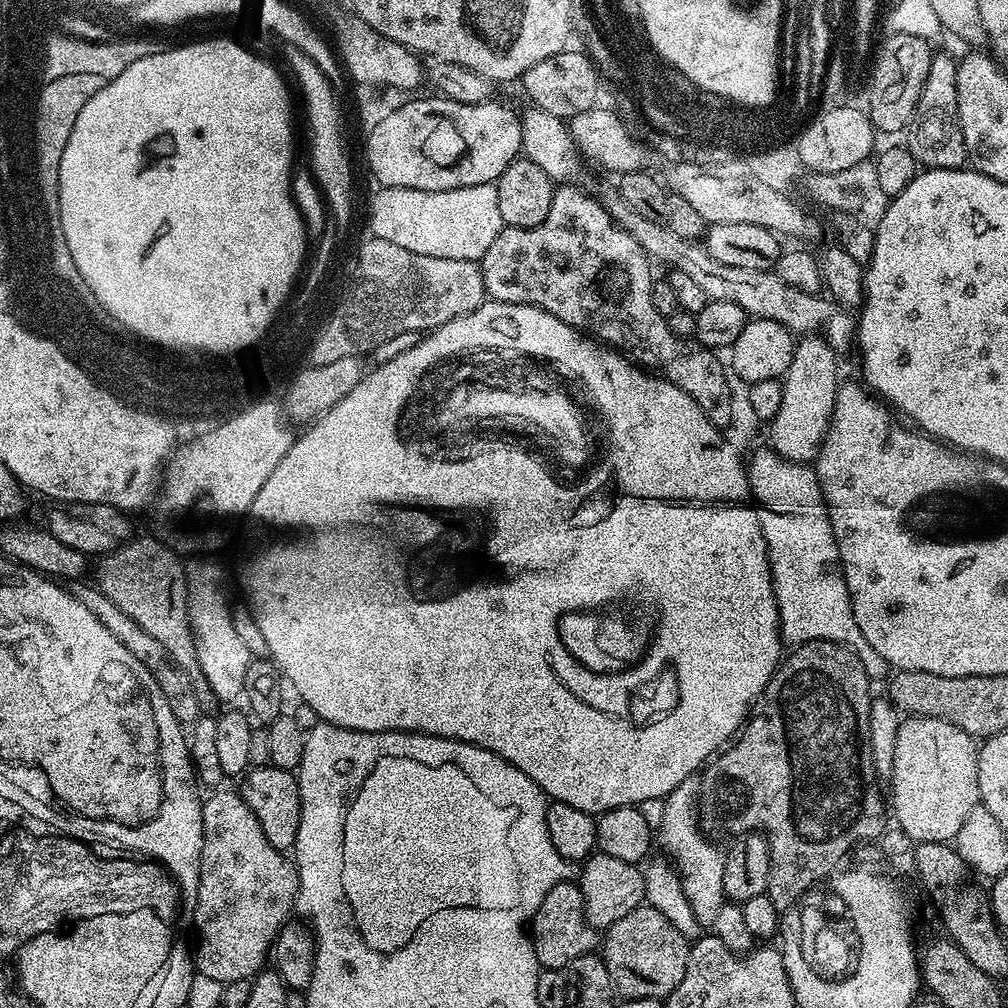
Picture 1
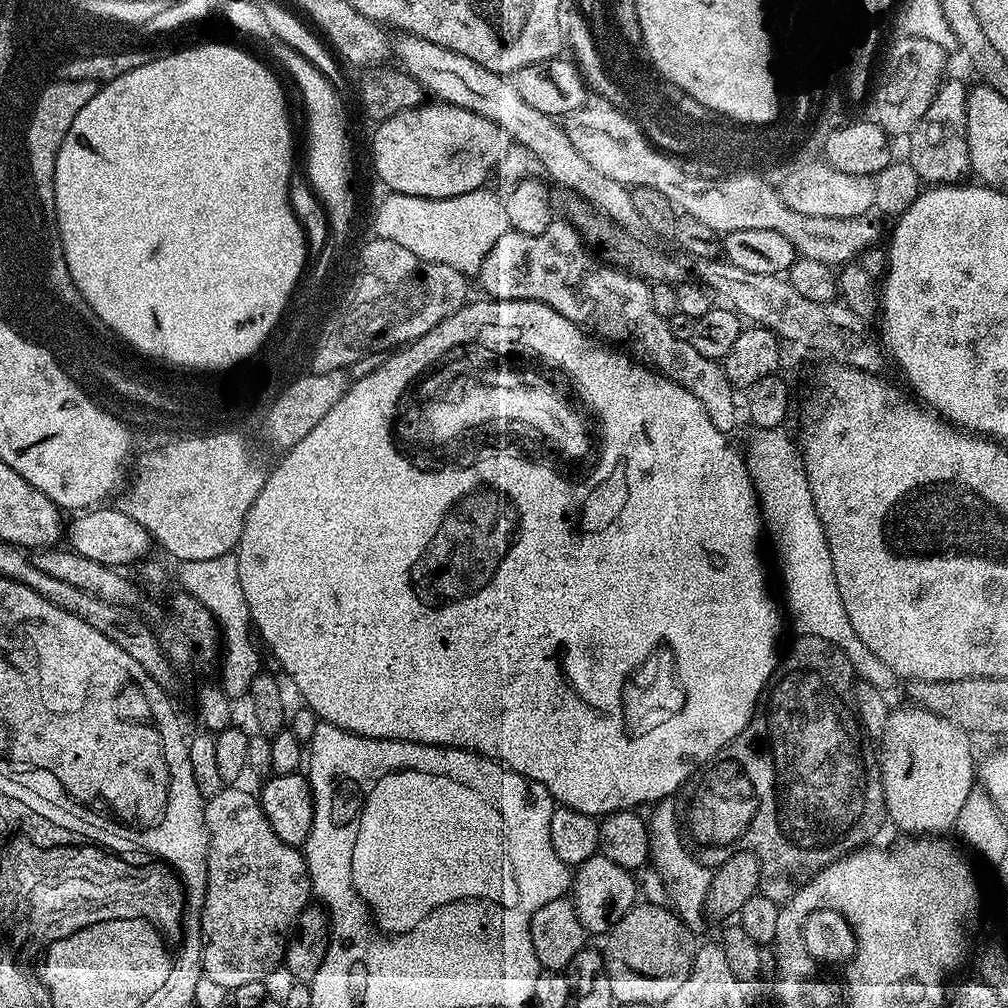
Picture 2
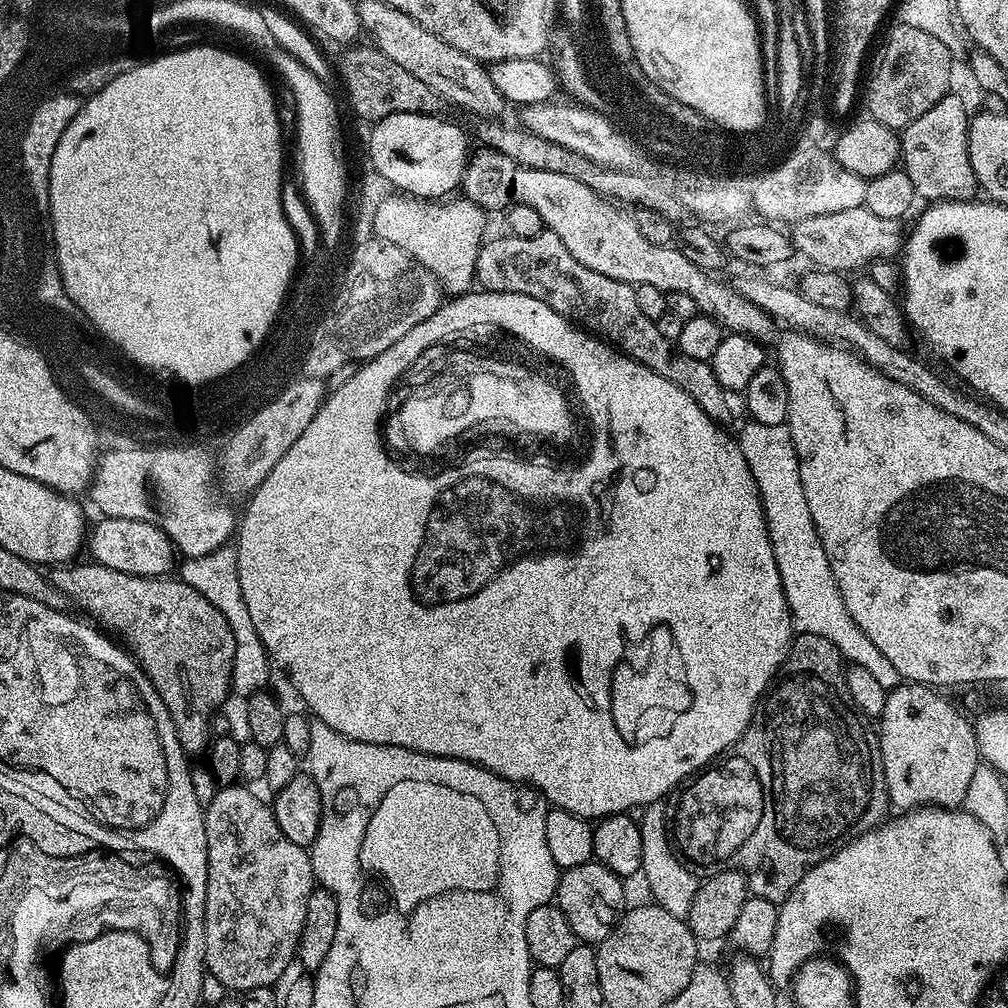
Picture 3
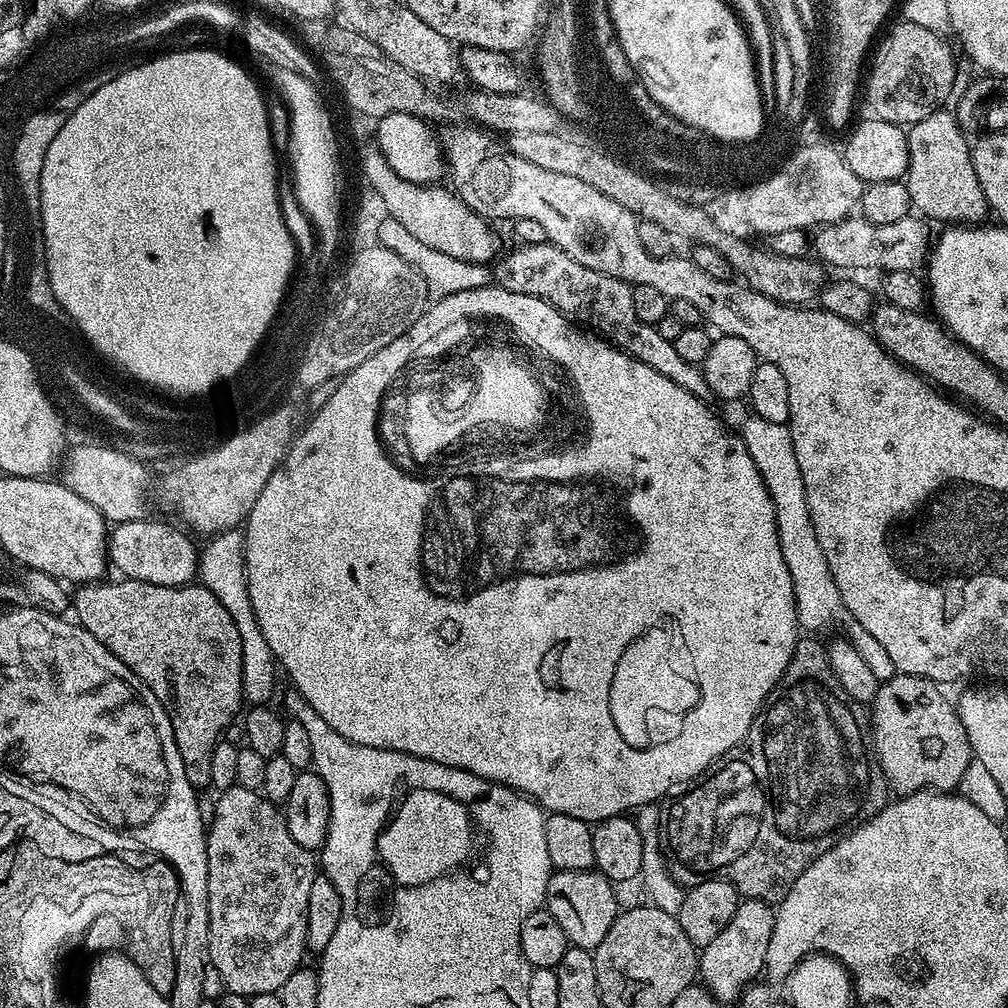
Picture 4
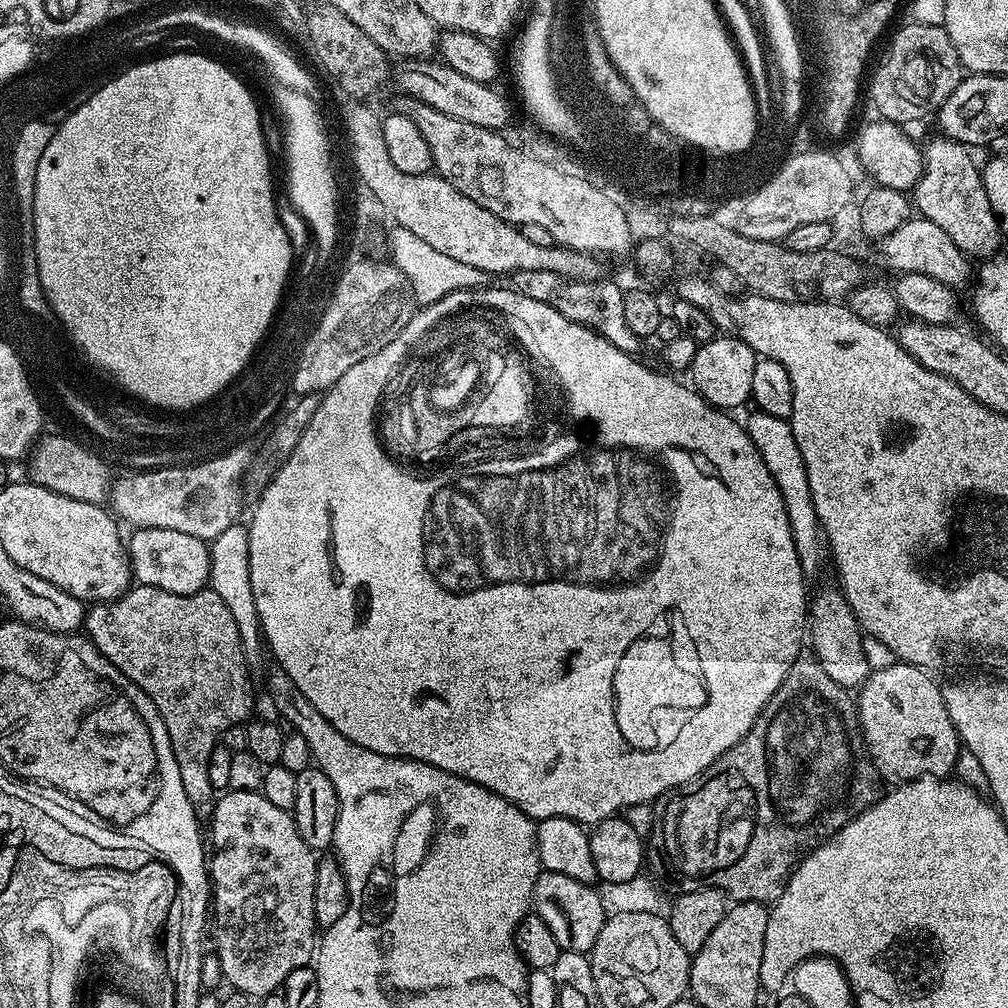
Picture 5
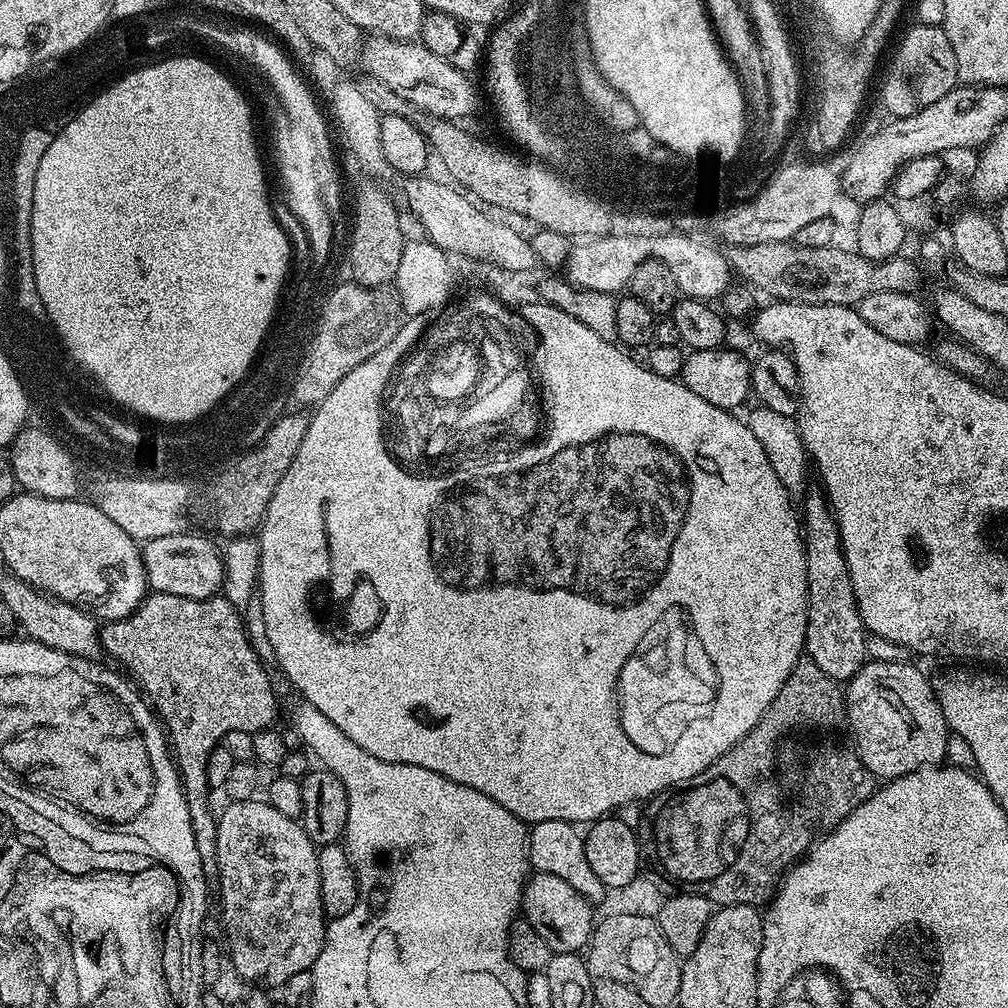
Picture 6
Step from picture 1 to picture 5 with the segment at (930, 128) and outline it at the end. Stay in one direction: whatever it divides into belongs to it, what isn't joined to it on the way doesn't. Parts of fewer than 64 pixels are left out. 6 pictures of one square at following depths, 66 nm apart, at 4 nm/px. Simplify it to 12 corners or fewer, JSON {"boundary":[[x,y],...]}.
{"boundary":[[965,145],[922,148],[910,193],[969,258],[1001,251],[1000,224]]}

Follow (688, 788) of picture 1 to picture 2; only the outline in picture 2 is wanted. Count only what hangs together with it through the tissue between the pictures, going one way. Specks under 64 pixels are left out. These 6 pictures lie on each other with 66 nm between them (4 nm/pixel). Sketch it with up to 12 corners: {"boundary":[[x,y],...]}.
{"boundary":[[657,801],[649,859],[694,934],[708,923],[713,871],[684,846],[678,804]]}

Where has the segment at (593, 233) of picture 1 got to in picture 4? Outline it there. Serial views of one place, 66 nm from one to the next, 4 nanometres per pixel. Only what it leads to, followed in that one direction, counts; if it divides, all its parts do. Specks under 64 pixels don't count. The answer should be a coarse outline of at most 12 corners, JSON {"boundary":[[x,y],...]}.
{"boundary":[[551,242],[495,261],[497,288],[542,298],[682,390],[703,367],[634,314],[632,289]]}

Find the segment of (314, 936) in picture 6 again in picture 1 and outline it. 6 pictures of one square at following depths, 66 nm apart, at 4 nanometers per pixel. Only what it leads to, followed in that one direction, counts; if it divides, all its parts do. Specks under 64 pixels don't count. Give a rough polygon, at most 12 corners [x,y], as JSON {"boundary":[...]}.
{"boundary":[[235,791],[202,804],[194,968],[265,967],[298,890]]}

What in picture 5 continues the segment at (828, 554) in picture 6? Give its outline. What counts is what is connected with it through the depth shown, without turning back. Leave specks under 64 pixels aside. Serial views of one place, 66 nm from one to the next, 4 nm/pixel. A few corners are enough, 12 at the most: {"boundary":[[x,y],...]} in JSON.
{"boundary":[[835,583],[810,600],[811,655],[838,686],[870,675],[865,633]]}

